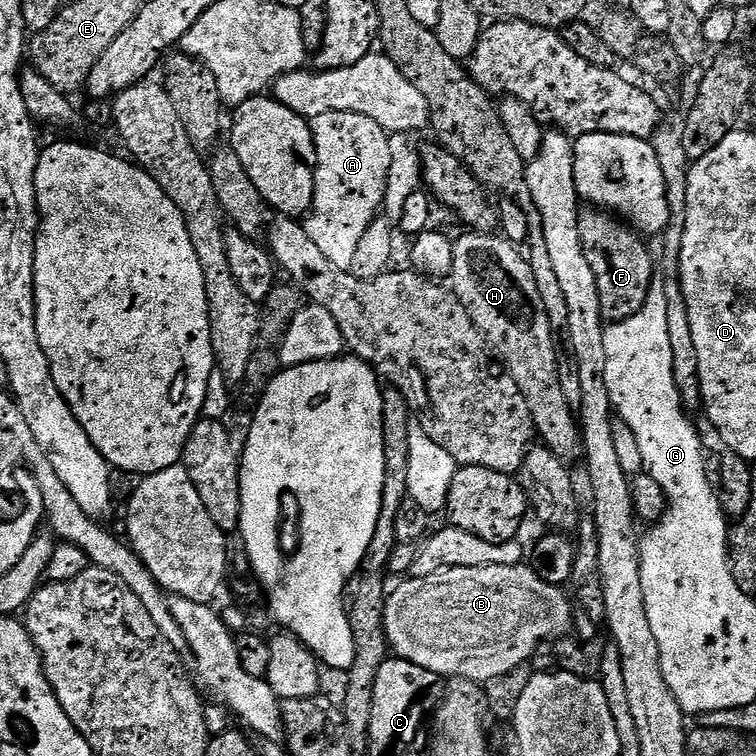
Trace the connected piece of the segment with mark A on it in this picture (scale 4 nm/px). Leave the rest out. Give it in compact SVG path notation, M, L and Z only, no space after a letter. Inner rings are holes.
M331 112L330 114L318 114L311 117L312 141L316 147L314 178L314 198L312 210L307 213L303 226L314 238L318 250L334 262L334 266L351 269L354 262L354 254L358 250L358 241L362 234L366 234L366 226L370 226L377 219L384 203L386 194L386 178L390 174L390 142L389 133L385 132L374 118L366 118L362 114L350 114L349 112Z

